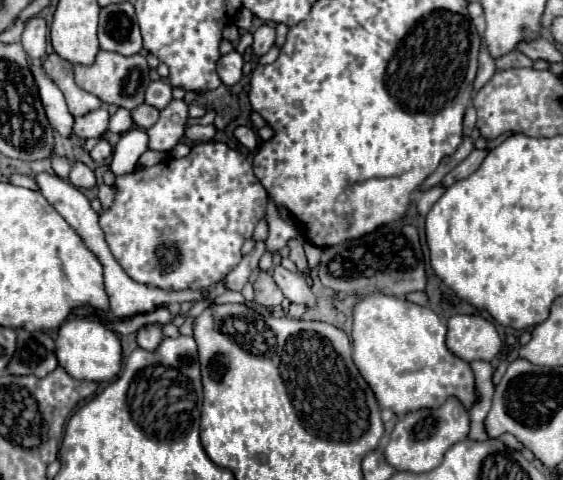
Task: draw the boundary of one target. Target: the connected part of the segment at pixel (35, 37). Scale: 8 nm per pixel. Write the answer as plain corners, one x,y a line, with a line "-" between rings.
35,16
25,24
21,44
23,44
23,48
31,60
41,60
45,56
47,22
41,16

